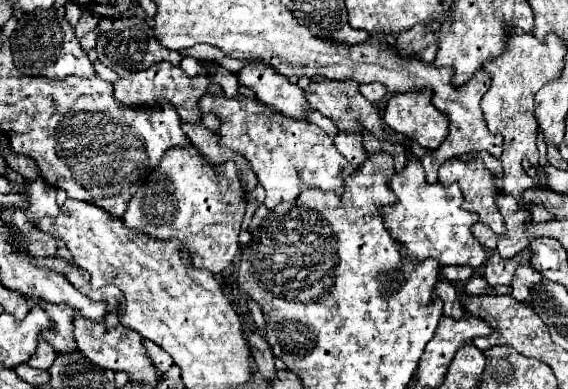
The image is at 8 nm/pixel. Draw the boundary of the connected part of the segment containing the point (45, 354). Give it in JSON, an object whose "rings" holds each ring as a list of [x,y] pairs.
{"rings":[[[40,336],[40,340],[38,340],[38,348],[36,348],[36,352],[32,354],[32,358],[28,360],[28,364],[32,366],[32,368],[42,368],[42,370],[48,370],[50,368],[50,364],[54,362],[54,358],[56,358],[56,352],[54,352],[54,348]]]}

